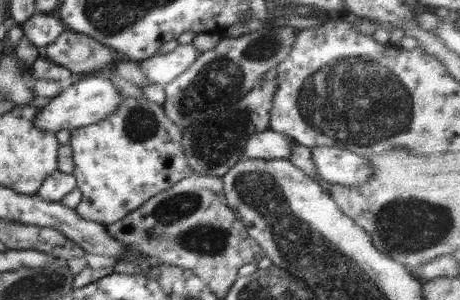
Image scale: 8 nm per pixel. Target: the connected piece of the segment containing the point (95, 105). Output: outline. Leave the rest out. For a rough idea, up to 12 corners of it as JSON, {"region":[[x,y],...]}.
{"region":[[85,76],[41,107],[53,133],[107,119],[123,98],[109,77]]}

